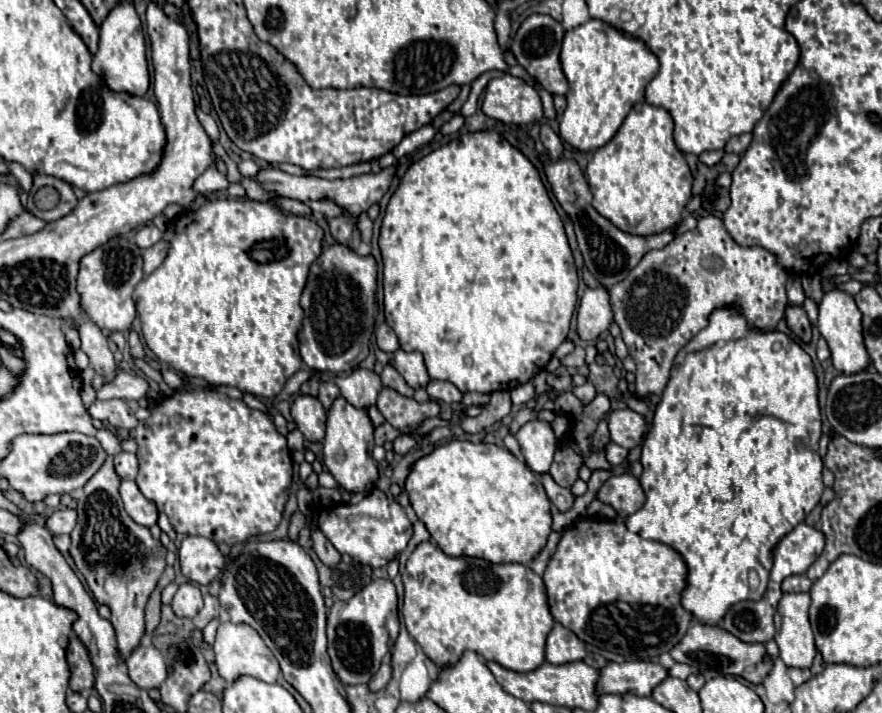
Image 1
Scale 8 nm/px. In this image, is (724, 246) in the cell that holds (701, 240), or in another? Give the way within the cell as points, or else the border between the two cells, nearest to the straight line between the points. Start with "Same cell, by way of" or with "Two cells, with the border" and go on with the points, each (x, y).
Same cell, by way of (713, 246)

